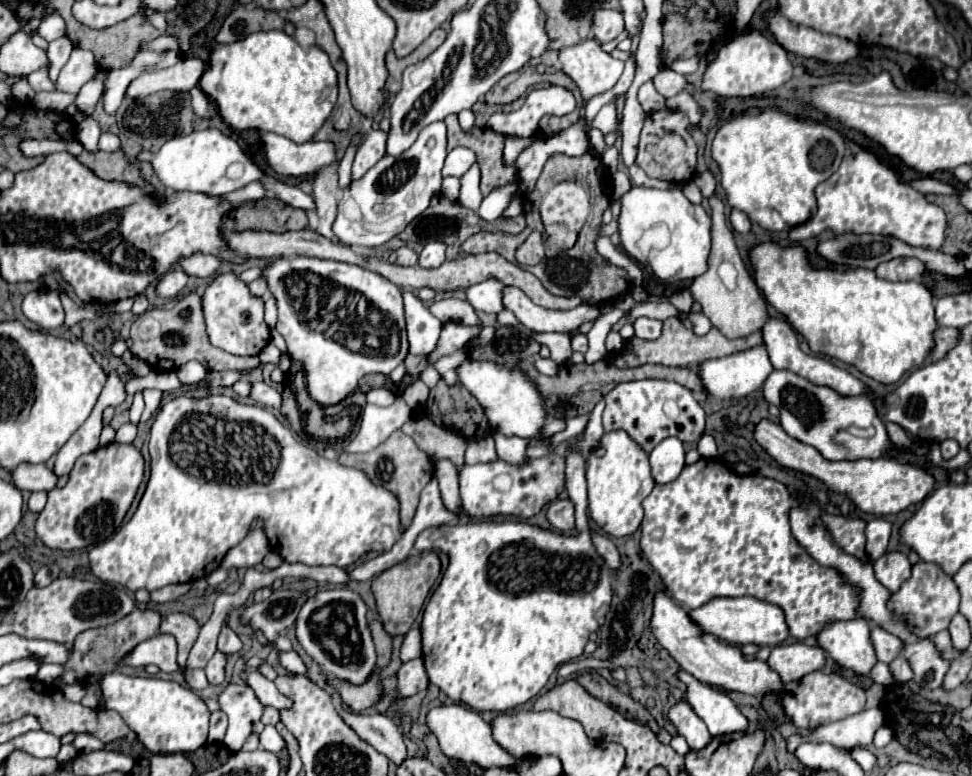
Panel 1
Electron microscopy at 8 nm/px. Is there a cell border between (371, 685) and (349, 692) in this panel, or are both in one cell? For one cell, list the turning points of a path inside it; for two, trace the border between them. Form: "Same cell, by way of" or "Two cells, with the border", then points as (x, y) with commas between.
Same cell, by way of (360, 692)

